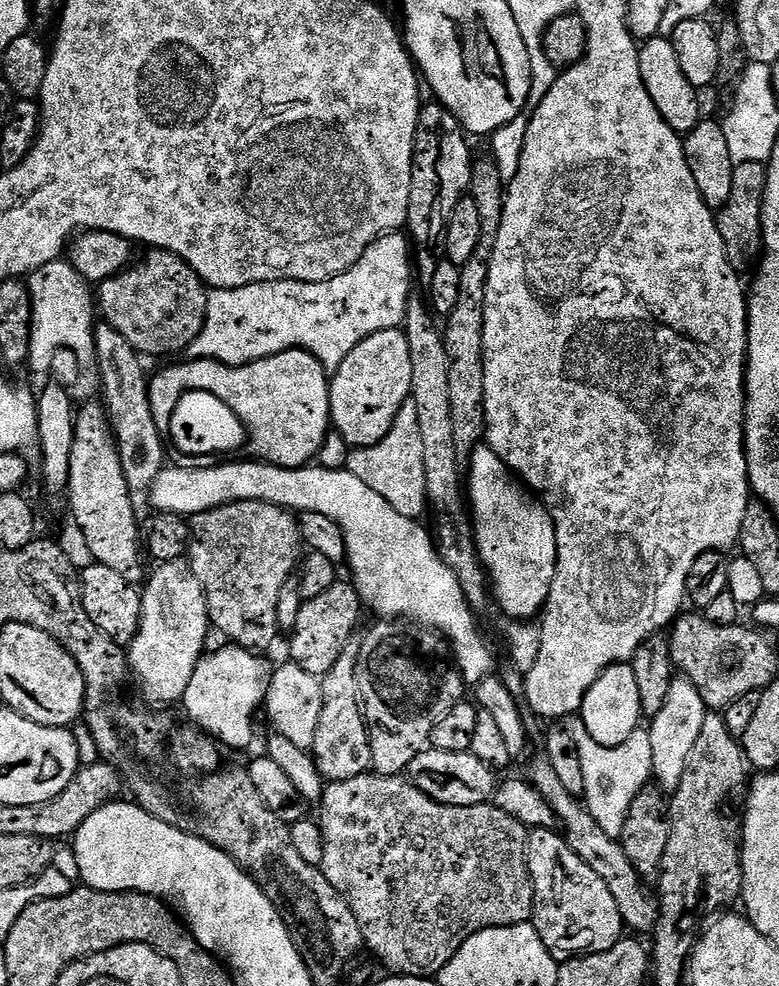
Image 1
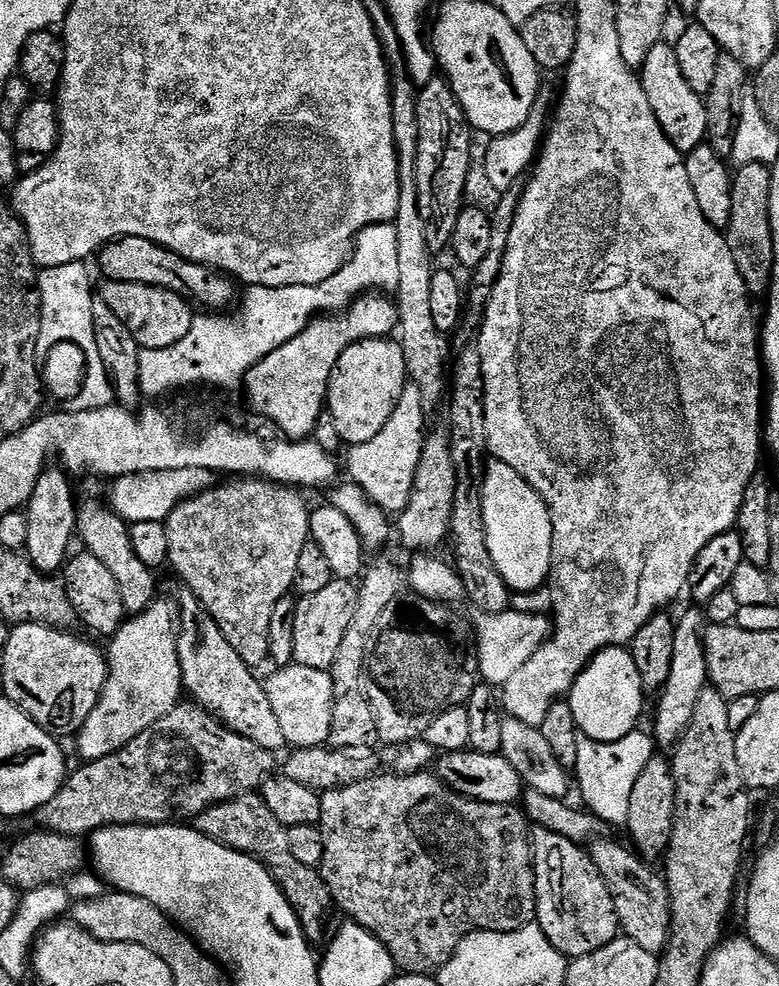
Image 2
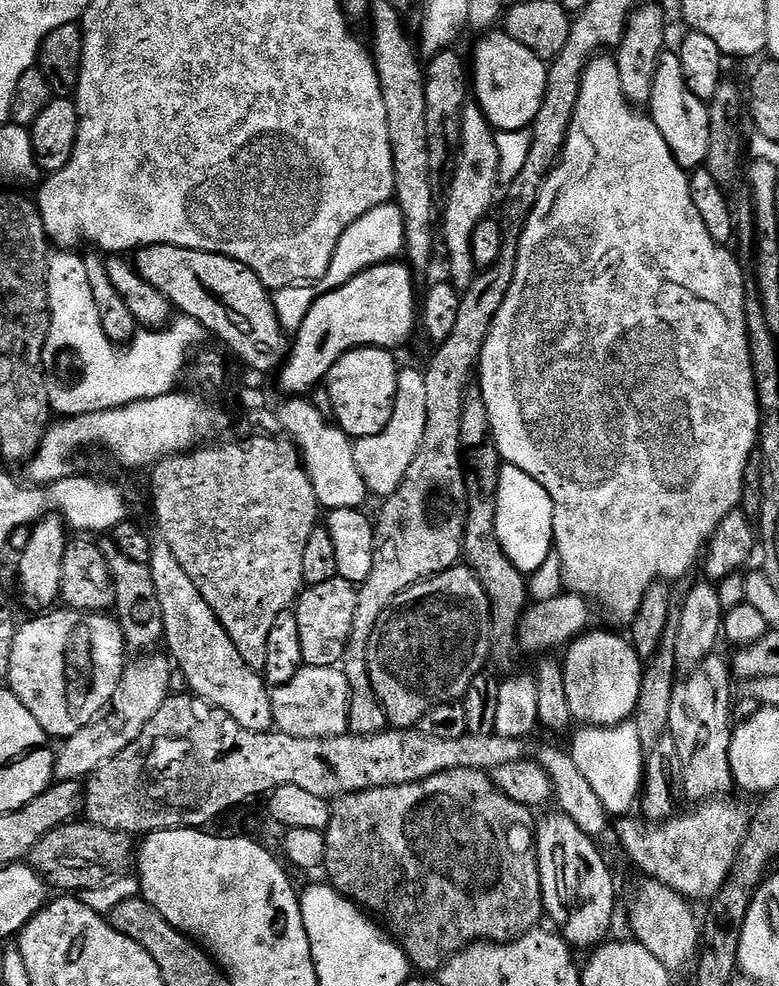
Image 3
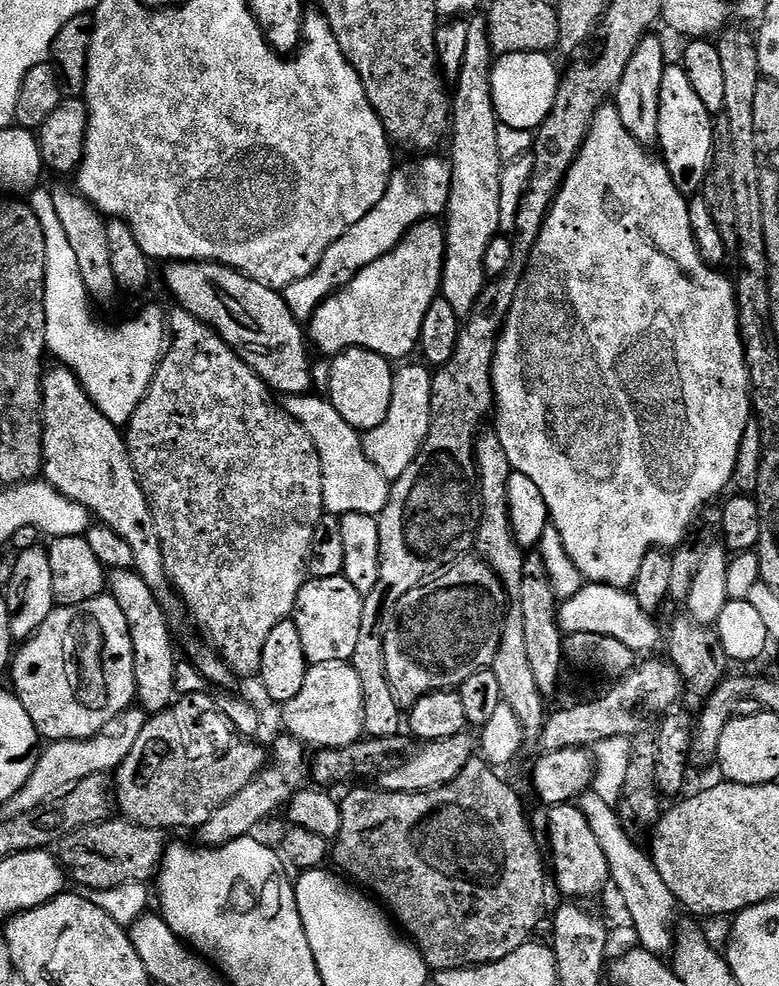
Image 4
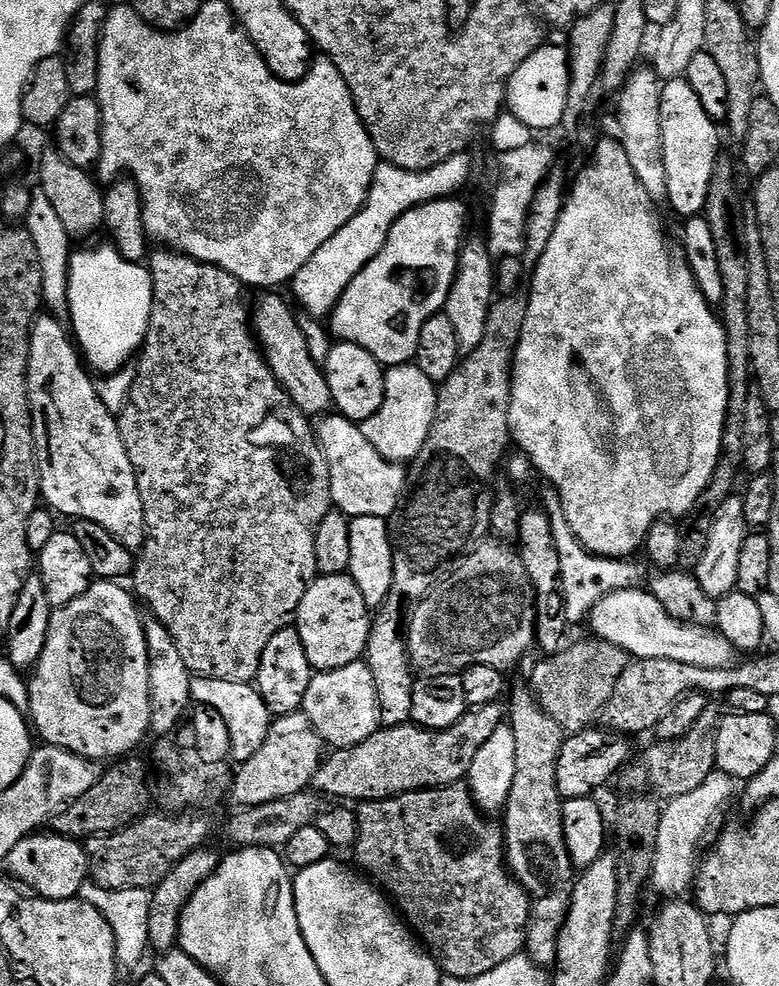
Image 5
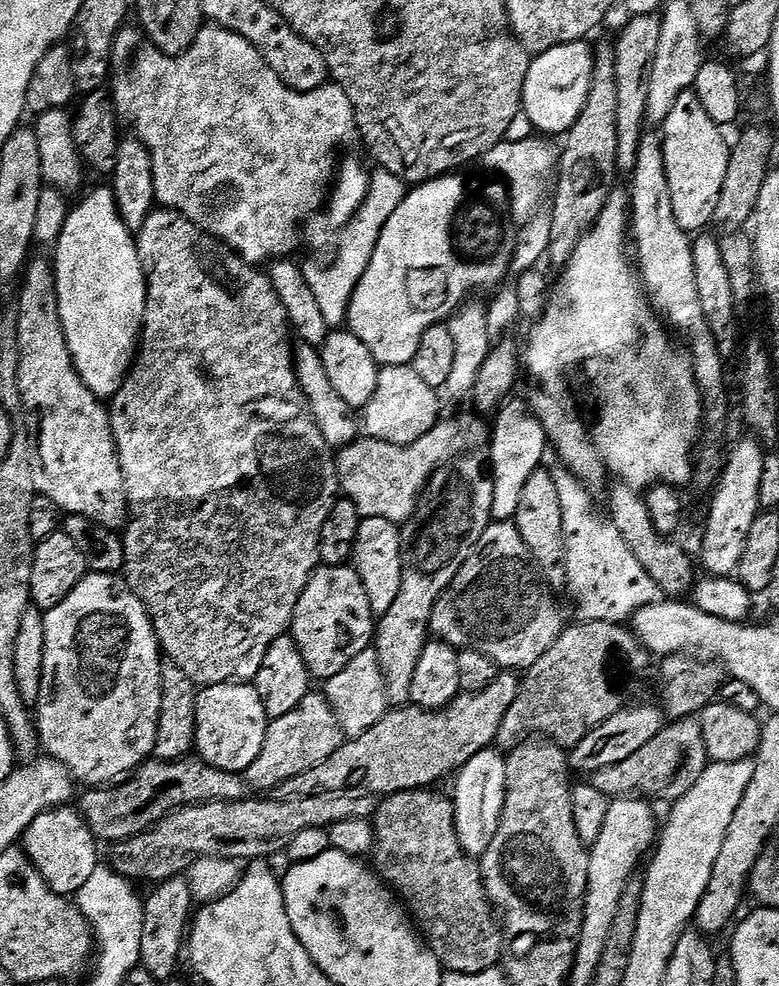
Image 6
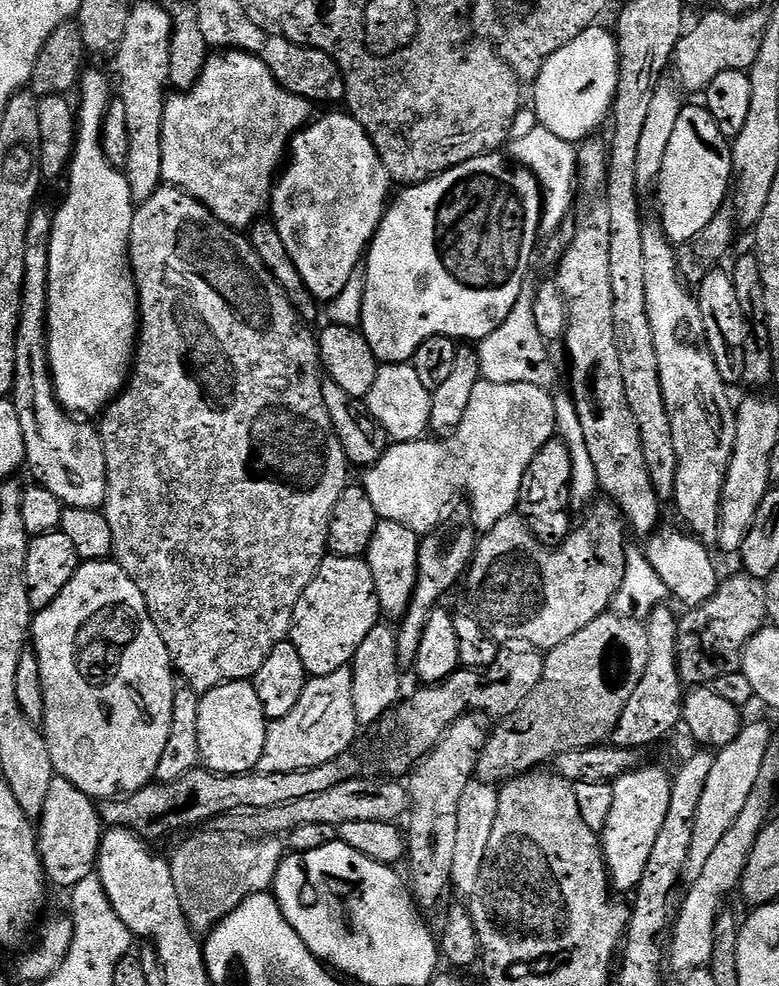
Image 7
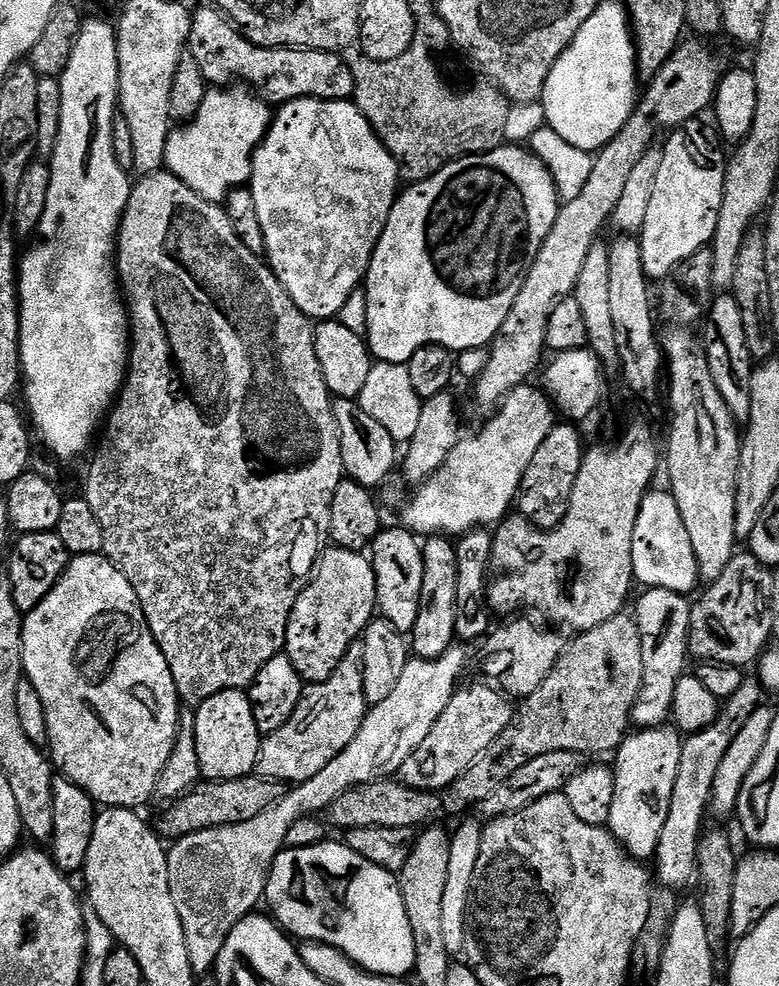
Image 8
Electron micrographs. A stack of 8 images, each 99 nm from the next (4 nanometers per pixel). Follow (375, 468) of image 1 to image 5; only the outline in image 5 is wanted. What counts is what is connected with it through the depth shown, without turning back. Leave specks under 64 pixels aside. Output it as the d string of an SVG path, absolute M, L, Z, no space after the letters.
M415 362L389 367L385 371L384 381L386 398L382 398L378 414L359 421L359 426L362 434L366 434L366 442L370 442L370 446L374 446L382 458L391 464L404 466L416 459L430 434L436 413L438 388L430 378L426 378L426 374L422 374L422 370L418 370Z

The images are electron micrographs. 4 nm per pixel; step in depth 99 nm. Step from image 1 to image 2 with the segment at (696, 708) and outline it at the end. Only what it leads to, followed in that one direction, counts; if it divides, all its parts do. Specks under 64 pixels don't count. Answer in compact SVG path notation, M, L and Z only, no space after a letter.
M692 606L692 609L684 617L679 617L676 620L674 662L670 662L670 678L666 678L666 686L659 693L660 705L656 708L654 739L657 745L676 746L679 744L694 718L694 708L698 706L698 698L701 697L702 690L709 687L706 650L704 649L705 627L705 613L696 606Z

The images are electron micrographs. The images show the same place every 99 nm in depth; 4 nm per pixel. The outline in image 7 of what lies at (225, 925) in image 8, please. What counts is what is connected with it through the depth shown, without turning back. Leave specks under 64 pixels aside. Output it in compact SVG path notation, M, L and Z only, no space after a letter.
M209 830L205 836L194 834L173 856L170 856L174 890L178 890L178 902L188 919L189 926L197 934L207 934L227 918L232 911L246 898L259 892L268 892L276 883L276 871L281 860L286 855L286 844L280 838L265 838L263 840L241 839L233 842L227 835L215 830Z

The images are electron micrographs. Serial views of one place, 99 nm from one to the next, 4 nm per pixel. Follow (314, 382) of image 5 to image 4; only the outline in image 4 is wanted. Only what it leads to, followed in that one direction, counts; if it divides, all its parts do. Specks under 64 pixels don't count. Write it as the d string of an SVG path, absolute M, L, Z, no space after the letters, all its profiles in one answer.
M177 260L164 272L164 284L175 303L209 324L236 351L238 358L262 378L273 393L295 398L312 392L310 344L301 321L290 314L283 295L236 268L206 260Z

